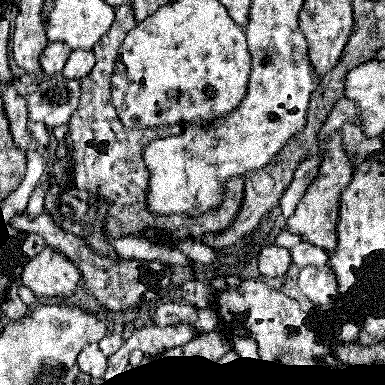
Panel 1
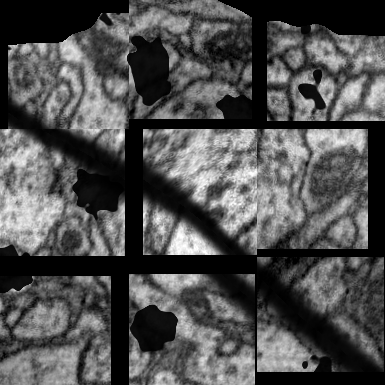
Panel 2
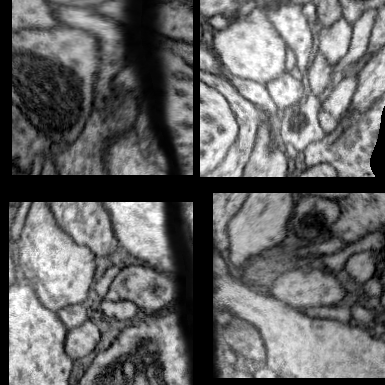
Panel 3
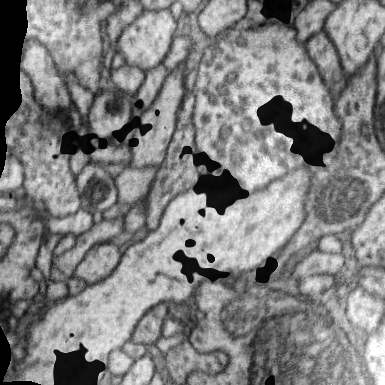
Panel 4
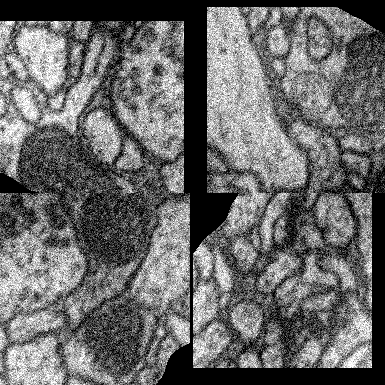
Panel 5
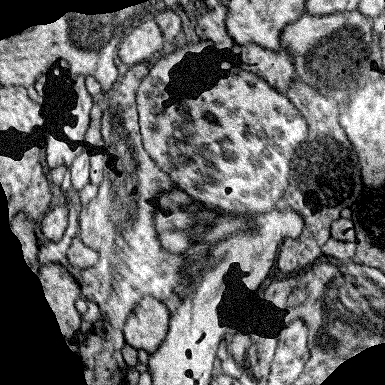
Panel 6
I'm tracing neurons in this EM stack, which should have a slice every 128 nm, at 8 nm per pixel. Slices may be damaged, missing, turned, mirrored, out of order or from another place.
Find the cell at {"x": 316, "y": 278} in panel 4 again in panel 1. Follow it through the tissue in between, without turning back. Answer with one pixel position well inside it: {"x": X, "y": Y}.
{"x": 274, "y": 262}

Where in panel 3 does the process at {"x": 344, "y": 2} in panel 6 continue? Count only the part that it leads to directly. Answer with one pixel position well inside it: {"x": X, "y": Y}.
{"x": 18, "y": 9}

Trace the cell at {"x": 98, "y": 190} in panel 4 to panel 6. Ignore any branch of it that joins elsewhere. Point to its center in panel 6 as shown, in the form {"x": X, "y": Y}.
{"x": 81, "y": 257}

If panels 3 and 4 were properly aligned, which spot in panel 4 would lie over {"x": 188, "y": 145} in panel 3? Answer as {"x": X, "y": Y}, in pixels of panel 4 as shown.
{"x": 227, "y": 125}

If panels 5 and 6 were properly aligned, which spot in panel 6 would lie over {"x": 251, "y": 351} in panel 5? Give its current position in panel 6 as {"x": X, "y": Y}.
{"x": 81, "y": 177}

